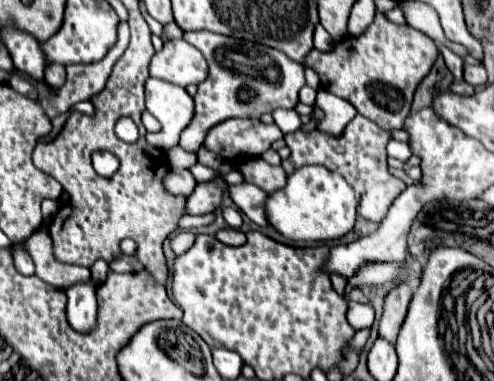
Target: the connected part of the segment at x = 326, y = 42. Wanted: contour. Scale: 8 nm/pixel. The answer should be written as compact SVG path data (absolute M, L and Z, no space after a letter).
M321 24L315 28L315 48L319 52L329 52L329 48L333 48L333 38L329 32L325 32Z

